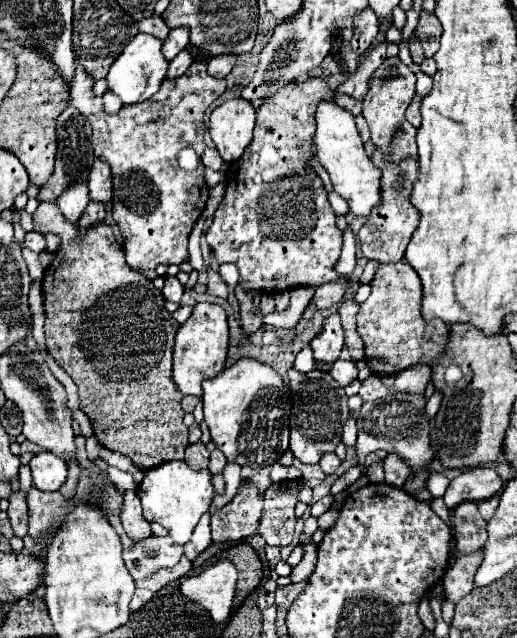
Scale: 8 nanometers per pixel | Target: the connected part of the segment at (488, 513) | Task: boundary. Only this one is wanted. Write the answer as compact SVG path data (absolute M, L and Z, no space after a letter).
M492 496L488 500L482 500L478 504L478 510L480 510L480 514L482 514L484 520L490 520L494 516L494 512L496 512L496 506L498 506L498 496Z

